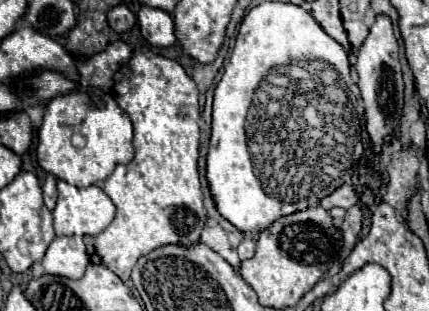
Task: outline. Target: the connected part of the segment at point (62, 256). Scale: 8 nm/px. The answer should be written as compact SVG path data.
M55 237L41 263L45 273L81 279L89 263L89 255L81 237Z

